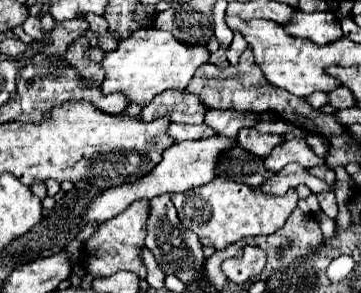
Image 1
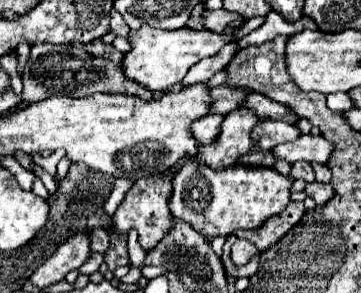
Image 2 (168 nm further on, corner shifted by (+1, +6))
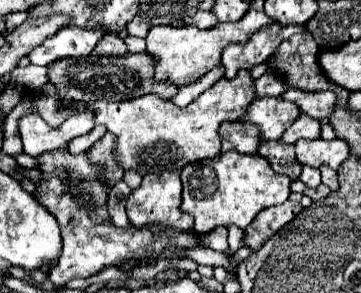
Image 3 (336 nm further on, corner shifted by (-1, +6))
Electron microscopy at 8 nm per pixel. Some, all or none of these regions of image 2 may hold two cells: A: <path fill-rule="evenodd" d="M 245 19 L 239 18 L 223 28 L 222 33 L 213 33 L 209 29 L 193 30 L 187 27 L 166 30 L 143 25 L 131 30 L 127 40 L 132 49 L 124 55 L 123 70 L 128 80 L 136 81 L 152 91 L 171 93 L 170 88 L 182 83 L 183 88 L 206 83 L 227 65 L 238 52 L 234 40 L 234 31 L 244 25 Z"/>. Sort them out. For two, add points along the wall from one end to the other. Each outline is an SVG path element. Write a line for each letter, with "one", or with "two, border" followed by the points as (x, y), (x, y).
A: two, border (234, 42), (230, 41), (214, 54), (198, 60), (187, 71), (182, 82)

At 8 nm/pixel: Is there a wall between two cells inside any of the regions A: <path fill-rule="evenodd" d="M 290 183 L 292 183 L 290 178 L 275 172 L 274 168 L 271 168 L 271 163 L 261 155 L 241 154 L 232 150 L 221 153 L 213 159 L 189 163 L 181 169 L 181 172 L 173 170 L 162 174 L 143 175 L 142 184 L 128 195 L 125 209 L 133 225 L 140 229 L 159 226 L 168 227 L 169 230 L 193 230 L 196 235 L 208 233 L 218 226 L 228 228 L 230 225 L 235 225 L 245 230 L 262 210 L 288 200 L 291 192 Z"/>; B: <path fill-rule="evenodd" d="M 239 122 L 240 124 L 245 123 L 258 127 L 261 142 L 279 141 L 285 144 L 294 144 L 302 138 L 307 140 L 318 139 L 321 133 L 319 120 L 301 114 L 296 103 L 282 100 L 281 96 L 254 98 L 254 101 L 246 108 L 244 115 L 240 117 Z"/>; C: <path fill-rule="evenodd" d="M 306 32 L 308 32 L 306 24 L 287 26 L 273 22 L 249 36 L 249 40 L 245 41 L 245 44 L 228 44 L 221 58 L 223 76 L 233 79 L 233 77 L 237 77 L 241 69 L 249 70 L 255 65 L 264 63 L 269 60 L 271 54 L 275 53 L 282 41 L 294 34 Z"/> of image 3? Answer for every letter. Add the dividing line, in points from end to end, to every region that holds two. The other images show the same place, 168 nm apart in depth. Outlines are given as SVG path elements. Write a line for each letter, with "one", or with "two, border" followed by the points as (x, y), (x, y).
A: two, border (181, 172), (180, 181), (182, 189), (179, 208), (192, 219), (193, 229)
B: two, border (301, 114), (285, 129), (279, 140)
C: one

